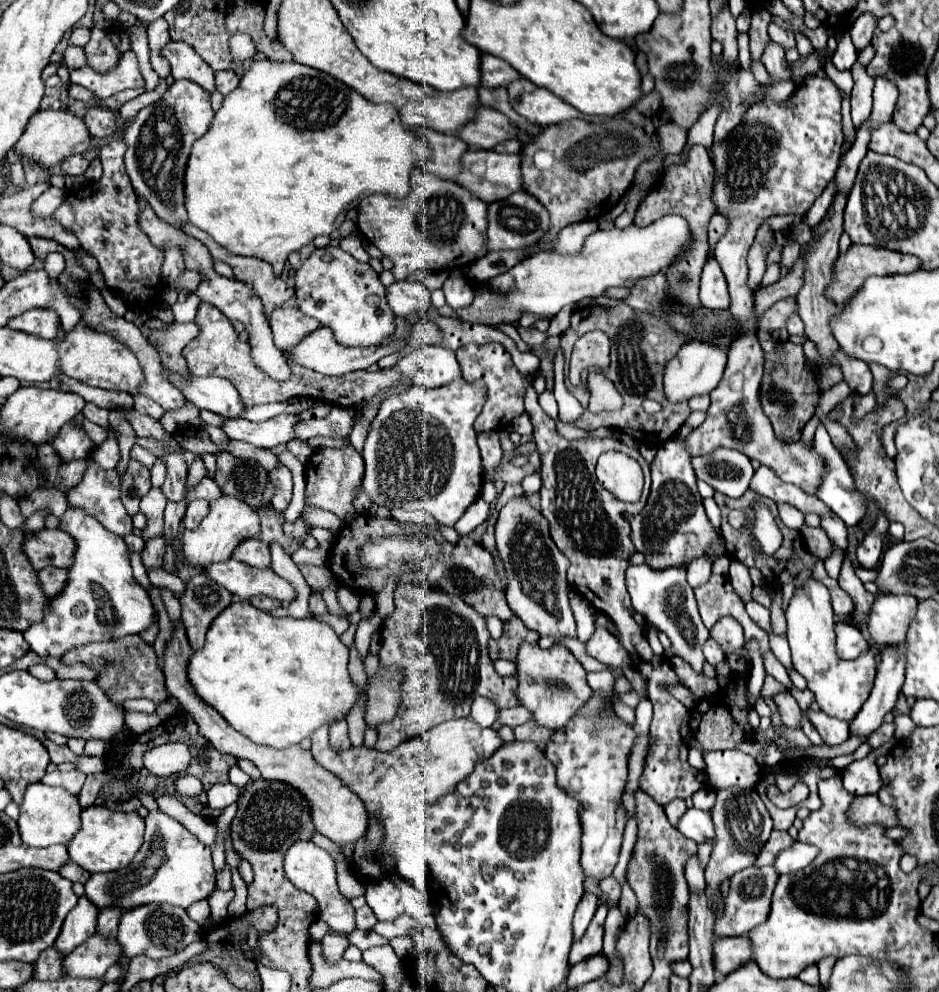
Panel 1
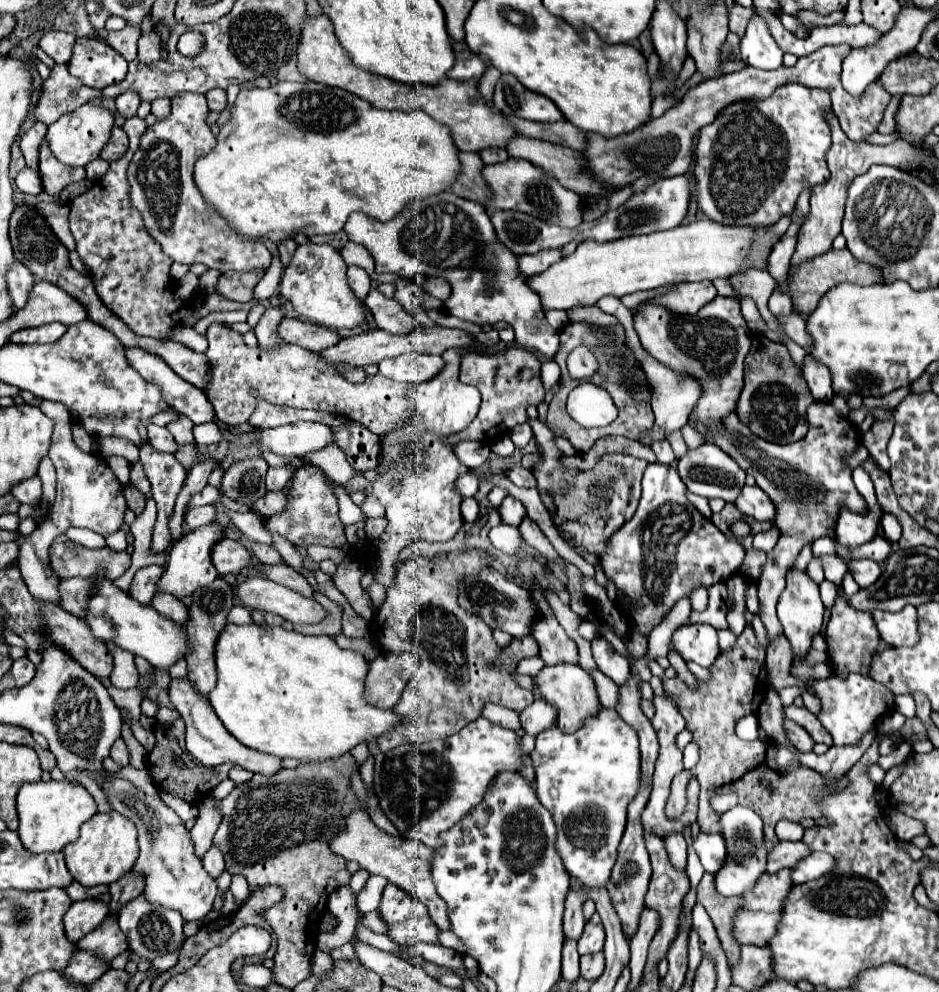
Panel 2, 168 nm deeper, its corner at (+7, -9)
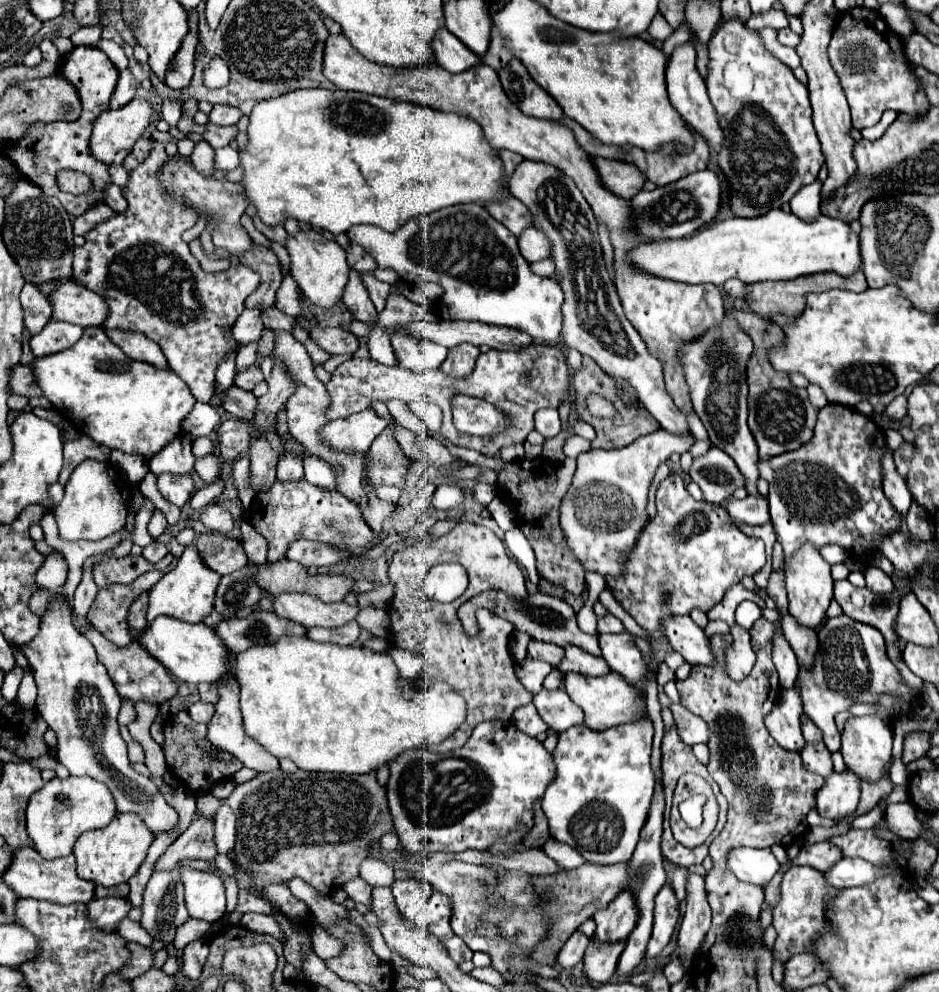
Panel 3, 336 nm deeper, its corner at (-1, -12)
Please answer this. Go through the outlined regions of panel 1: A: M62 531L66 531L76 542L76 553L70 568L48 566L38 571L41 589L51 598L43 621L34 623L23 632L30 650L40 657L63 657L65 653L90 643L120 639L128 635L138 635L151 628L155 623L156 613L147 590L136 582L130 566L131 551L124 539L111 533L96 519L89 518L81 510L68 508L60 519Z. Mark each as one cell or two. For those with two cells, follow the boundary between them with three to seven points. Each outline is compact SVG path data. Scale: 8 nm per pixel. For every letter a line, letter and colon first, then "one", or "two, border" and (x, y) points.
A: two, border (68, 568), (67, 581), (63, 589), (58, 595), (51, 598)

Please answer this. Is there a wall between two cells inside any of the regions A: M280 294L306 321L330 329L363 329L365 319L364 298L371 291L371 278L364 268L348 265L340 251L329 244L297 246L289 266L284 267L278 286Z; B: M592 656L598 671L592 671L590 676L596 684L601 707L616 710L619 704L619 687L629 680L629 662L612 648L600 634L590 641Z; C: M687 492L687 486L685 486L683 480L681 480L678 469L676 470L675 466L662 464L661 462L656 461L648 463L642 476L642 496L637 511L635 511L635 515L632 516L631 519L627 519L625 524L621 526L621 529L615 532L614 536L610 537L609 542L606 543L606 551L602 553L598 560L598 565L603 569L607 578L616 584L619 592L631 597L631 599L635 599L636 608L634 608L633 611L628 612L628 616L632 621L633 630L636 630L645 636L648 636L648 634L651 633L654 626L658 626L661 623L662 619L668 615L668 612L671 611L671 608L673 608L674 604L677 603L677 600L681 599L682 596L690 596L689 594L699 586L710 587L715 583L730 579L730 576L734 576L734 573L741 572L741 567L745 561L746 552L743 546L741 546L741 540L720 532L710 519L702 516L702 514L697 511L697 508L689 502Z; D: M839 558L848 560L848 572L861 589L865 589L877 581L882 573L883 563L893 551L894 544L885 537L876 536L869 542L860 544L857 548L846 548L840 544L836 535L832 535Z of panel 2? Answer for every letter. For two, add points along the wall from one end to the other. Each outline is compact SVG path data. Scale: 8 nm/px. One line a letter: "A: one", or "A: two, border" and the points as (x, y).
A: two, border (348, 265), (346, 270), (348, 284), (353, 293), (358, 298), (363, 299)
B: two, border (598, 671), (604, 673), (619, 685)
C: one
D: two, border (849, 561), (851, 559), (869, 558), (882, 564)

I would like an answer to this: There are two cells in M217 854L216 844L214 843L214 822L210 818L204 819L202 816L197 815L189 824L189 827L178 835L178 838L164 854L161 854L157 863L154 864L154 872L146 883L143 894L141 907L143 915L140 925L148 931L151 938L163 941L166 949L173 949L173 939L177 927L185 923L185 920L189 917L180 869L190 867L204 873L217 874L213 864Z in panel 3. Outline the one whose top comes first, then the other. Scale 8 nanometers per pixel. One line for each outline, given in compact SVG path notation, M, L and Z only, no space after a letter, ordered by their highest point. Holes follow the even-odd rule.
M197 815L167 851L161 854L154 864L154 871L173 870L184 859L202 859L213 863L217 854L214 822Z
M184 859L182 862L177 863L173 870L154 871L152 873L149 881L146 883L146 889L143 894L141 907L143 915L140 925L148 931L151 938L163 941L168 950L173 949L173 939L177 927L185 923L185 920L189 917L184 898L184 886L182 886L180 876L182 867L190 867L208 874L217 874L214 864L202 859Z

